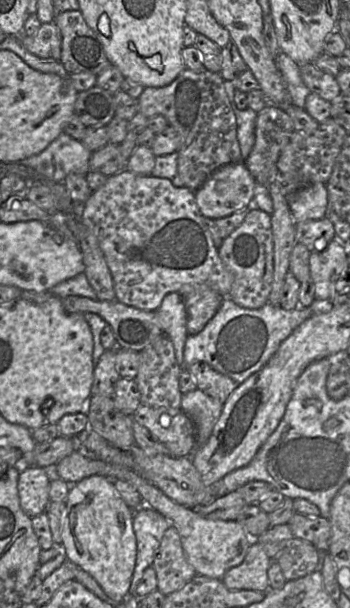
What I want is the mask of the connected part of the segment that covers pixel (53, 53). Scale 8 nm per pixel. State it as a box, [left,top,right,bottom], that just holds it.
[20,21,61,60]

